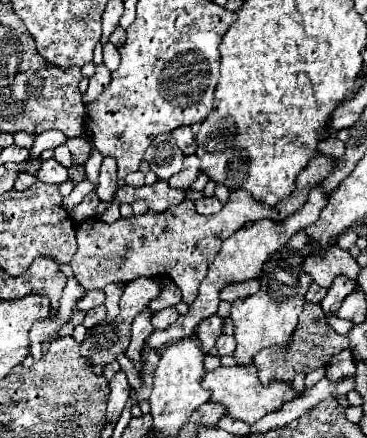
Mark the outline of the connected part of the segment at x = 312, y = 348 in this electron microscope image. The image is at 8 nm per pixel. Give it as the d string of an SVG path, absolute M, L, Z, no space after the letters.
M303 303L303 313L299 315L299 323L291 335L291 343L287 349L279 349L279 347L267 347L263 349L257 357L255 357L255 367L259 369L259 379L267 385L271 379L281 379L285 383L291 383L295 373L309 373L317 367L325 367L329 363L329 359L337 353L341 353L343 349L349 347L349 339L345 339L345 335L335 333L321 307L317 303Z

